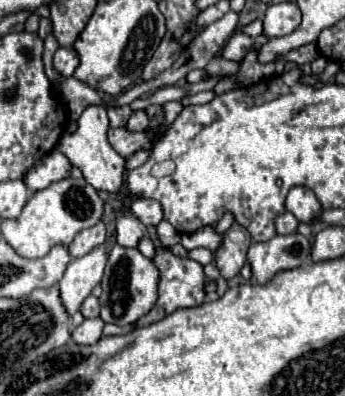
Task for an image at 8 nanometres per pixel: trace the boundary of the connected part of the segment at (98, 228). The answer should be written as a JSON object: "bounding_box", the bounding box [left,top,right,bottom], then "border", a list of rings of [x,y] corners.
{"bounding_box":[68,220,106,258],"border":[[[100,220],[100,222],[94,224],[92,228],[80,230],[80,232],[76,234],[76,238],[72,240],[72,244],[68,246],[68,250],[70,250],[70,254],[72,254],[74,258],[78,258],[78,256],[88,254],[92,248],[96,248],[98,244],[102,244],[104,240],[106,240],[106,226],[104,226],[104,222]]]}

